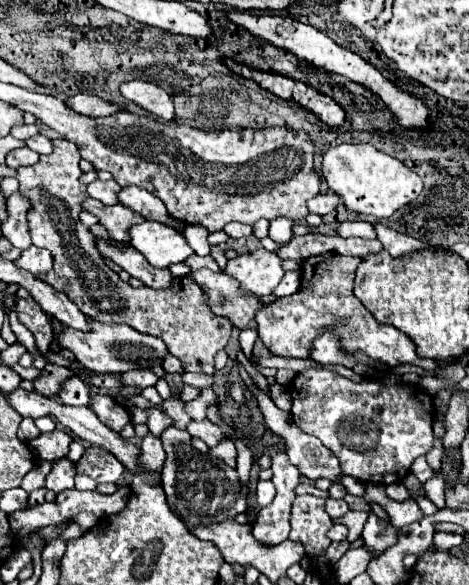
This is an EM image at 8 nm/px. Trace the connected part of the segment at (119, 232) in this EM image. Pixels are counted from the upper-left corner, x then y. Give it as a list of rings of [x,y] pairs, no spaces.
[[[94,198],[86,200],[84,210],[96,214],[100,218],[100,224],[104,224],[106,230],[112,234],[112,238],[118,242],[130,240],[130,234],[128,234],[130,226],[146,222],[146,218],[142,218],[138,212],[134,212],[122,204],[104,206],[104,204],[98,204],[98,200],[94,200]]]

